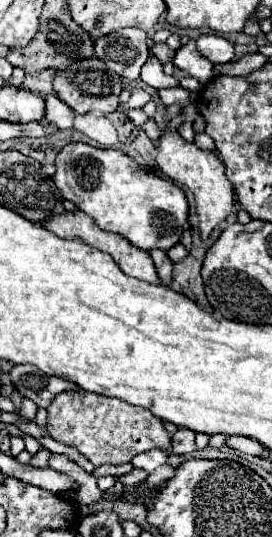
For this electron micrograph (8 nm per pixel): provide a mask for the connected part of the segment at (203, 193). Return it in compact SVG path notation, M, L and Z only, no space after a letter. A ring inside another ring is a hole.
M171 121L163 135L159 137L157 143L157 157L155 157L159 169L173 179L175 183L187 185L193 195L195 195L195 203L197 203L197 215L199 215L199 231L201 231L201 239L207 239L209 233L221 223L225 221L225 217L231 213L233 209L233 187L229 183L229 179L225 177L223 165L217 159L217 155L213 151L203 151L193 143L187 143L185 139L181 139L181 135L177 133L177 125Z

